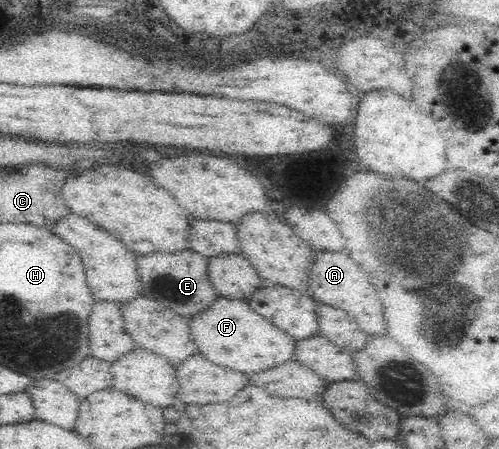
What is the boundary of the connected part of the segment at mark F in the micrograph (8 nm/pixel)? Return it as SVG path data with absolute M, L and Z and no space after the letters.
M219 296L207 312L201 312L189 322L191 336L199 344L201 354L205 354L205 358L213 364L239 370L245 374L257 374L293 360L296 341L269 320L265 320L261 314L253 312L247 302Z

